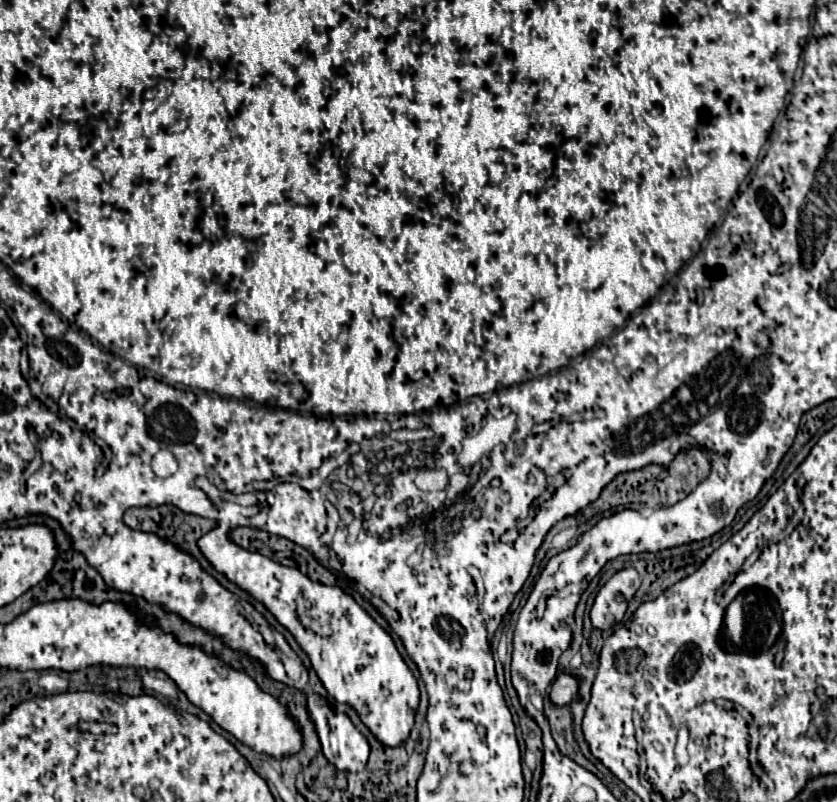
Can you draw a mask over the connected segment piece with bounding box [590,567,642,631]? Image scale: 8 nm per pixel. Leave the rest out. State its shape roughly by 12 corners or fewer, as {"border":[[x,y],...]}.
{"border":[[634,567],[614,573],[590,609],[594,629],[618,625],[642,579]]}

